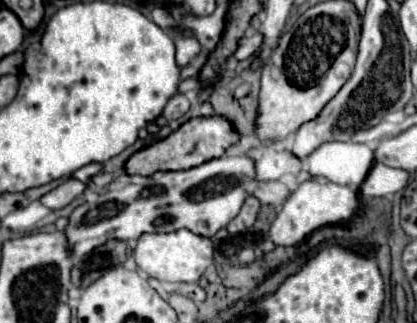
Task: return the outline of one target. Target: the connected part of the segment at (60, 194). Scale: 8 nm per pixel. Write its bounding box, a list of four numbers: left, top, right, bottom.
[40,178,86,210]

